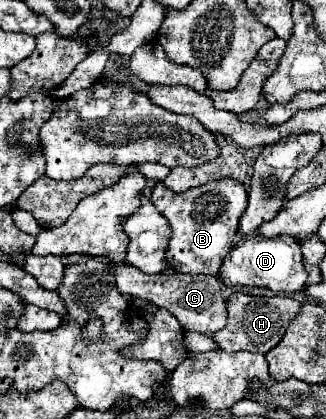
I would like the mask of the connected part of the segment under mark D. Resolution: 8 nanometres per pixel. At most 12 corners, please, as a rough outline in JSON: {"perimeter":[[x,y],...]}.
{"perimeter":[[241,240],[221,264],[227,286],[305,287],[301,242]]}

